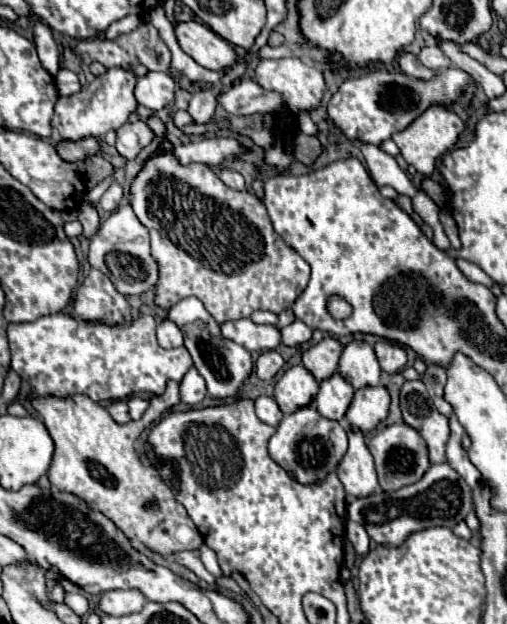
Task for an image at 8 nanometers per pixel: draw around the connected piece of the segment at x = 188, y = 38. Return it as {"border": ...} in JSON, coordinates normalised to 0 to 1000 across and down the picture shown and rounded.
{"border":[[[385,32],[353,35],[345,54],[361,83],[400,109],[444,112],[448,106],[460,109],[467,103],[467,87],[460,74],[404,38],[393,38]]]}

